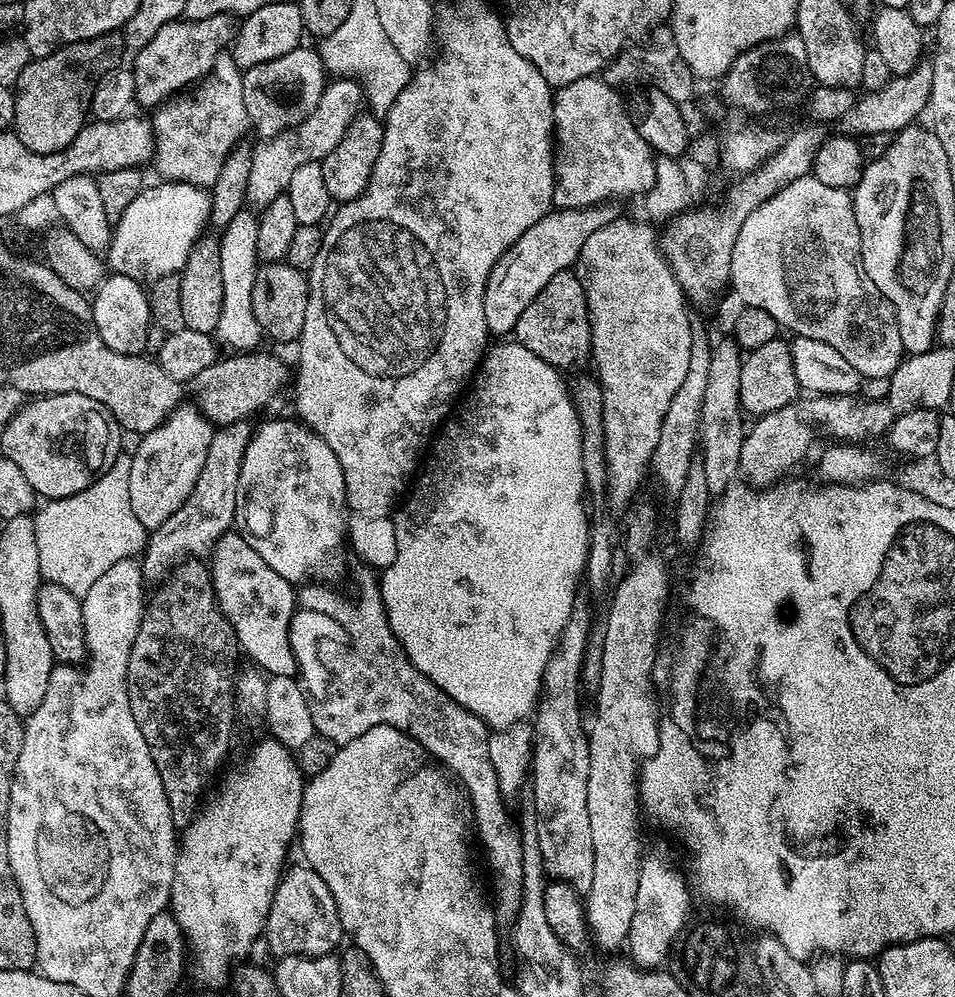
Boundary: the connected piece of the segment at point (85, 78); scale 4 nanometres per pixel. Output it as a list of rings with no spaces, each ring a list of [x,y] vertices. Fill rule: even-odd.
[[[132,18],[123,25],[120,34],[59,45],[40,60],[33,59],[20,77],[15,97],[14,124],[24,142],[40,142],[40,146],[47,151],[63,151],[71,147],[86,122],[97,78],[108,75],[119,67],[124,46],[130,54],[138,53],[158,32],[154,28],[140,28],[136,19]]]

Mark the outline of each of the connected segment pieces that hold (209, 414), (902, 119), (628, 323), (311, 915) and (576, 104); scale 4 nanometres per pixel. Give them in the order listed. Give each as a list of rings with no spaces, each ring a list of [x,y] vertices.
[[[259,352],[245,355],[243,357],[245,360],[221,359],[197,374],[194,381],[194,387],[196,387],[194,404],[213,426],[227,426],[248,418],[244,416],[262,407],[271,396],[270,385],[279,384],[280,371],[282,371],[280,361],[269,353],[268,357],[266,353]]]
[[[917,63],[911,70],[905,71],[908,72],[905,76],[893,75],[884,88],[864,94],[868,96],[861,95],[854,111],[847,117],[847,131],[857,137],[871,138],[874,135],[899,134],[905,128],[913,127],[934,96],[934,68],[931,63],[924,63]]]
[[[617,218],[602,229],[595,232],[582,246],[580,259],[574,265],[574,271],[580,277],[584,287],[584,297],[588,303],[588,319],[592,325],[592,351],[591,363],[596,363],[596,376],[600,379],[600,428],[599,435],[604,438],[604,453],[606,454],[606,470],[608,471],[608,490],[606,493],[606,508],[612,512],[620,512],[636,496],[636,491],[640,488],[640,482],[644,478],[644,471],[649,471],[653,463],[655,448],[658,446],[659,435],[662,434],[663,419],[670,409],[670,402],[674,401],[674,394],[677,394],[679,386],[685,381],[686,372],[690,368],[690,360],[694,351],[692,344],[692,320],[688,317],[689,301],[684,292],[680,289],[676,276],[672,273],[672,266],[668,259],[664,257],[663,251],[658,243],[656,234],[653,234],[651,223],[639,224],[636,220],[623,220]]]
[[[289,867],[285,871],[276,888],[268,917],[264,923],[262,944],[268,947],[268,952],[274,956],[273,958],[318,956],[332,950],[332,947],[339,942],[340,936],[342,940],[341,929],[334,923],[333,917],[329,913],[328,917],[320,909],[320,900],[316,896],[325,895],[323,884],[315,879],[315,873],[311,868],[299,867]]]
[[[587,76],[565,88],[555,89],[552,97],[552,131],[554,133],[554,167],[556,189],[552,203],[557,209],[594,208],[607,205],[623,196],[647,193],[655,182],[656,161],[653,148],[643,140],[637,121],[632,121],[621,93],[596,76]]]

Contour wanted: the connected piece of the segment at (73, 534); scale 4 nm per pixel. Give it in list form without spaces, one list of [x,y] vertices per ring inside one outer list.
[[[121,454],[111,466],[104,469],[96,481],[86,490],[61,500],[53,500],[46,504],[44,513],[35,517],[38,566],[43,579],[50,584],[62,586],[67,592],[72,592],[77,598],[83,597],[94,582],[101,578],[110,566],[123,560],[135,557],[145,547],[146,531],[142,522],[135,517],[131,509],[130,470],[132,456]]]

